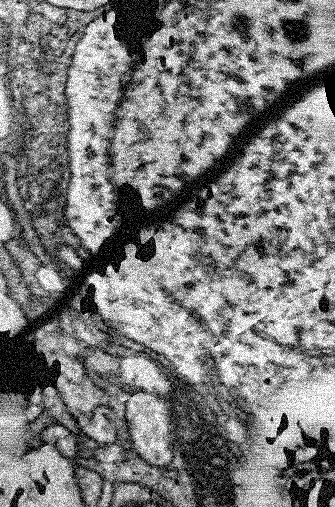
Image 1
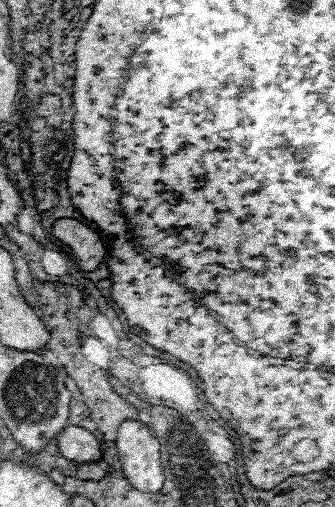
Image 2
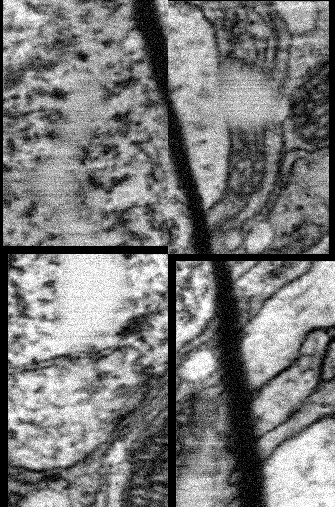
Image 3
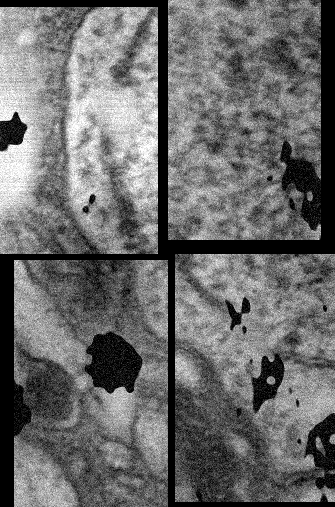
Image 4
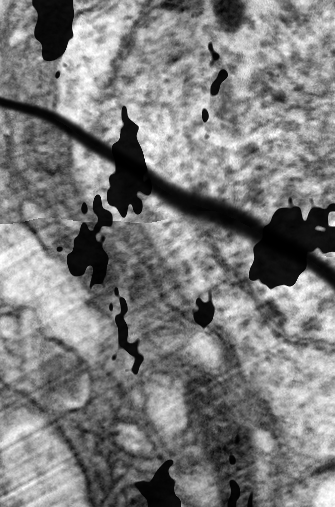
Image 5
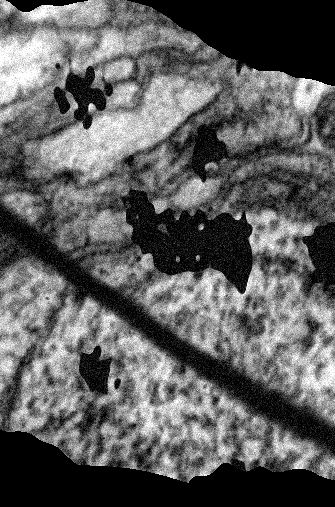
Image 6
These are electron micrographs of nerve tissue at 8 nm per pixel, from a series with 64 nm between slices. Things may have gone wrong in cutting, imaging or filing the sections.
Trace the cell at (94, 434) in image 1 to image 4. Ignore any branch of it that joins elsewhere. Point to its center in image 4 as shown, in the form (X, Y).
(114, 454)

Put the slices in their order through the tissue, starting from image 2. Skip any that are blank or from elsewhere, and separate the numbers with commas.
2, 1, 4, 5, 3, 6

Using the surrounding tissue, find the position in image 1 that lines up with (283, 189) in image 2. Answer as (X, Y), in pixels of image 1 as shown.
(249, 177)

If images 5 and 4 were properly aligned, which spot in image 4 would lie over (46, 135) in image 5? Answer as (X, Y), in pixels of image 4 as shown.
(45, 157)

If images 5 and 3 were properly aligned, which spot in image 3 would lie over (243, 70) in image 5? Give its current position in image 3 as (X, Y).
(91, 43)

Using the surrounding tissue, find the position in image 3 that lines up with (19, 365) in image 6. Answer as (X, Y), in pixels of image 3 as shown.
(34, 370)

